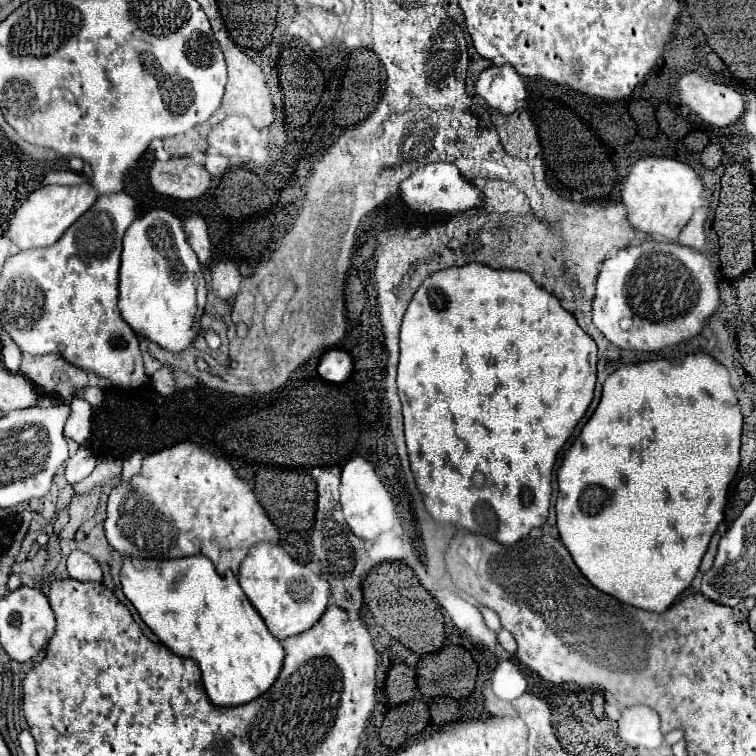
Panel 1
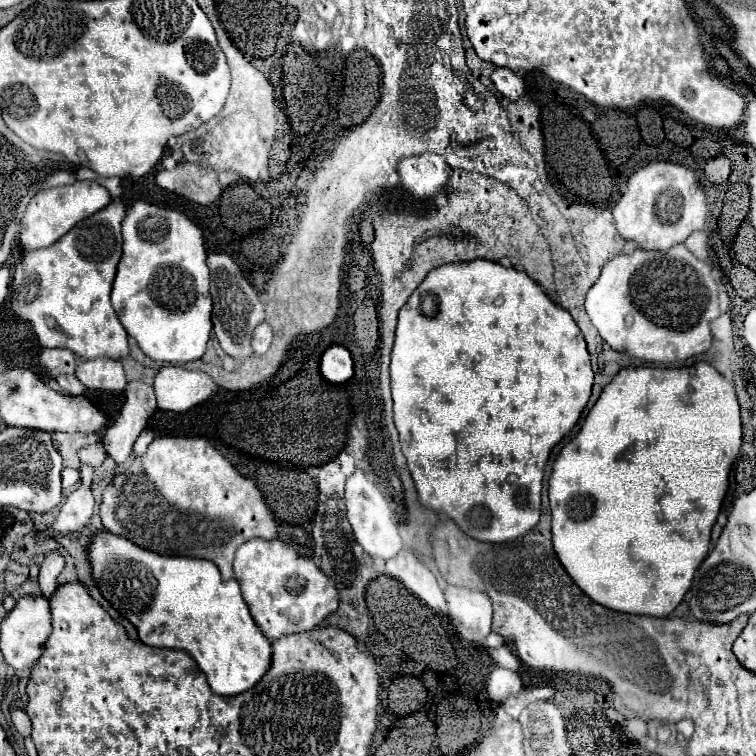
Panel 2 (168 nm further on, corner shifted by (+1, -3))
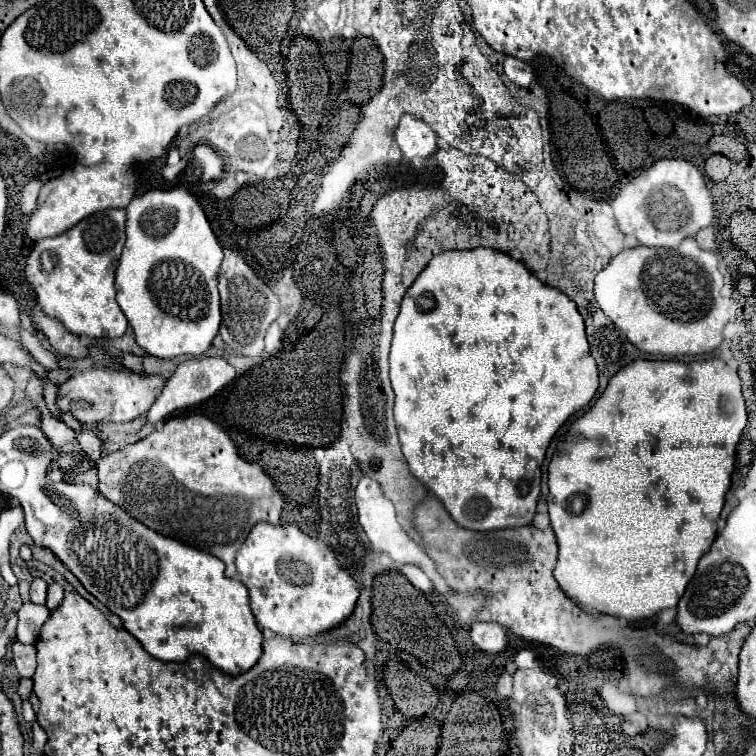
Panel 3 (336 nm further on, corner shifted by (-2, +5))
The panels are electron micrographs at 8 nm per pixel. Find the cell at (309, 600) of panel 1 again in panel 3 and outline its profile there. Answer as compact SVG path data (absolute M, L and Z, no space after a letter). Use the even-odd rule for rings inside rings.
M255 524L237 552L235 566L249 590L257 626L283 638L305 640L341 626L359 598L357 582L339 566L329 546L301 532L297 524Z

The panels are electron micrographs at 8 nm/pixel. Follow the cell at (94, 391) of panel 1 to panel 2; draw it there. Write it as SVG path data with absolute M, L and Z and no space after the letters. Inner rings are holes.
M58 376L58 384L64 390L64 394L68 396L84 396L86 394L86 386L82 382L78 382L76 376Z

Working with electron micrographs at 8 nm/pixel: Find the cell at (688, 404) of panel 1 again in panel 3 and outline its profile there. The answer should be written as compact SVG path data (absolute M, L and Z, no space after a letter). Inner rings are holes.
M639 358L639 360L631 362L631 364L627 364L627 368L621 368L621 370L609 380L609 386L605 388L605 392L601 394L601 398L599 398L583 416L579 416L579 418L571 424L571 430L561 438L561 442L557 444L557 450L553 452L553 458L551 458L551 462L549 462L549 480L547 480L547 484L549 484L549 500L547 500L547 504L549 504L551 528L553 528L553 532L555 532L557 546L559 546L559 558L557 558L557 566L555 566L555 580L559 582L561 590L565 592L565 596L571 598L571 600L575 600L575 602L579 604L579 608L583 608L583 610L585 610L587 614L591 614L591 616L609 614L609 616L625 618L625 620L643 620L643 618L655 616L659 610L675 608L677 602L679 602L679 598L681 598L683 592L685 592L687 582L693 578L693 574L695 574L695 570L697 570L699 558L711 548L711 544L713 544L713 540L715 540L715 536L717 536L717 520L719 520L719 514L721 514L721 508L723 508L723 502L725 502L725 494L727 494L727 490L729 490L729 486L731 486L731 474L733 474L733 470L735 470L735 446L737 446L737 442L739 442L739 438L741 438L741 432L743 432L745 424L747 424L747 422L745 422L745 400L743 400L743 396L741 396L741 378L739 378L739 374L737 374L735 370L731 370L731 368L729 368L723 360L719 360L719 358L693 360L693 362L689 362L689 364L685 364L685 362L675 362L675 360L671 362L671 360L643 360L643 358ZM577 498L585 498L585 508L581 510L581 514L577 514Z

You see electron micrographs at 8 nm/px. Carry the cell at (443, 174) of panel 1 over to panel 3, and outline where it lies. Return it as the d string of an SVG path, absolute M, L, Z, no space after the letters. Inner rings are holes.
M413 114L401 116L399 126L395 130L395 142L399 144L405 162L427 160L437 150L435 132Z

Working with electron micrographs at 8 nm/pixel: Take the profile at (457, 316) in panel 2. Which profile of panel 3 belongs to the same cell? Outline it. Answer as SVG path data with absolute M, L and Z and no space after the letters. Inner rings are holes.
M493 248L475 250L447 250L431 258L425 270L417 276L411 288L405 292L401 302L401 312L395 320L393 344L389 354L391 384L395 392L395 424L399 434L401 450L409 462L411 474L421 480L445 506L449 516L463 528L489 532L501 528L519 528L531 524L535 516L535 506L539 498L541 464L545 460L547 446L563 422L585 406L597 392L597 366L589 352L589 342L585 338L583 316L579 314L575 302L571 302L563 292L539 282L523 262L513 260Z

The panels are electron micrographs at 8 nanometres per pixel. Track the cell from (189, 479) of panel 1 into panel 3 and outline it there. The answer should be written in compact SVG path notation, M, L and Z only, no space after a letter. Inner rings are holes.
M187 416L187 418L169 418L159 430L141 438L135 444L123 446L105 458L97 460L99 470L99 492L111 502L125 508L133 518L145 526L157 530L163 536L175 538L183 544L205 550L225 564L225 576L235 578L235 554L237 548L245 542L249 530L257 522L279 524L283 496L275 488L273 480L263 472L259 464L243 460L229 438L229 434L205 416Z

